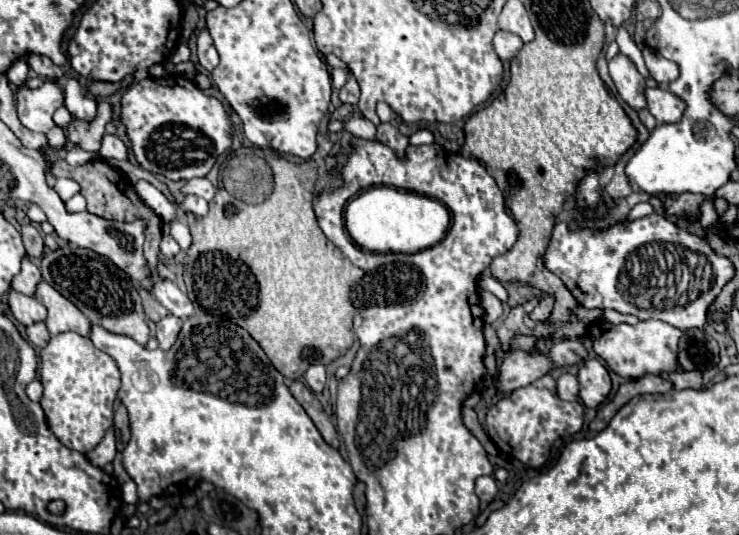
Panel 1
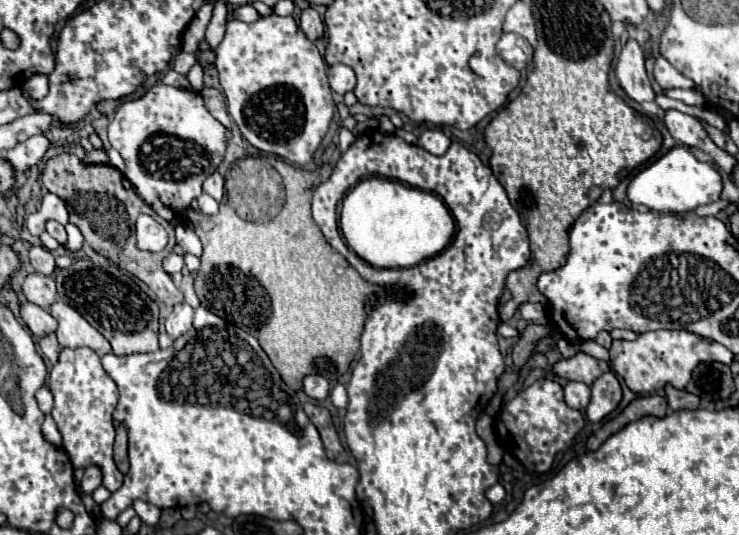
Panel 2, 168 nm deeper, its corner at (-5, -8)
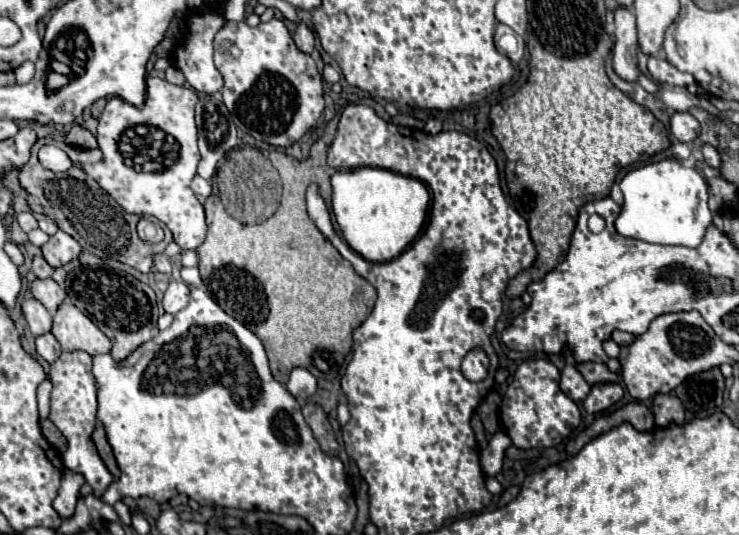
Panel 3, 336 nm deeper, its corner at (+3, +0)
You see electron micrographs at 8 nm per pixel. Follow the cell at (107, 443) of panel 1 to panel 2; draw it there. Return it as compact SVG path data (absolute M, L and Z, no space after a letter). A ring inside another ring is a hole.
M89 466L77 486L77 492L79 496L87 496L87 494L93 494L93 490L99 486L101 486L101 470L97 466Z

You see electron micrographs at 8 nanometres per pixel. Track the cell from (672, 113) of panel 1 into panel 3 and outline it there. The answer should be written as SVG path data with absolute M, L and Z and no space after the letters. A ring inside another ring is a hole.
M675 112L669 120L671 124L671 134L679 140L679 142L689 142L695 140L699 136L699 122L689 114L689 112Z

